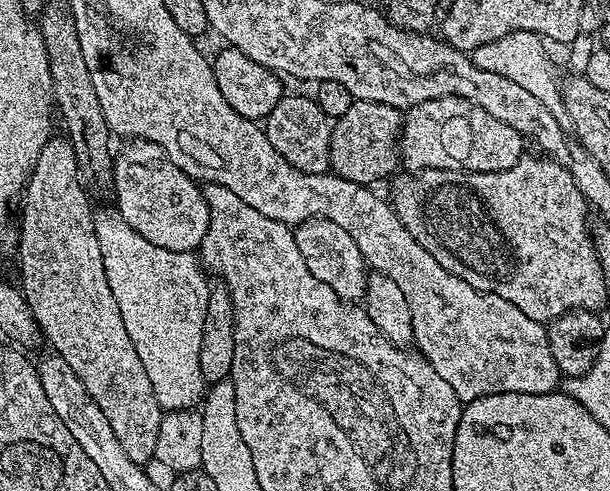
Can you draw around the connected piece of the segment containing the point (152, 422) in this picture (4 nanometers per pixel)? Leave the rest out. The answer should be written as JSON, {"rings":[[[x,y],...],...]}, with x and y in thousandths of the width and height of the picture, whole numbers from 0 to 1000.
{"rings":[[[87,275],[74,293],[39,385],[36,456],[33,454],[30,464],[31,497],[26,507],[36,558],[33,585],[77,703],[87,707],[84,711],[90,723],[105,729],[131,770],[144,802],[151,802],[157,827],[170,835],[170,851],[177,851],[184,878],[190,882],[197,910],[210,923],[210,933],[239,949],[252,937],[257,884],[269,835],[256,819],[256,802],[249,802],[249,778],[231,743],[230,725],[223,721],[216,692],[210,688],[197,627],[189,601],[184,599],[184,587],[177,582],[170,530],[157,483],[157,436],[154,426],[151,428],[149,401],[130,354],[123,308],[118,305],[110,279],[97,277]]]}

